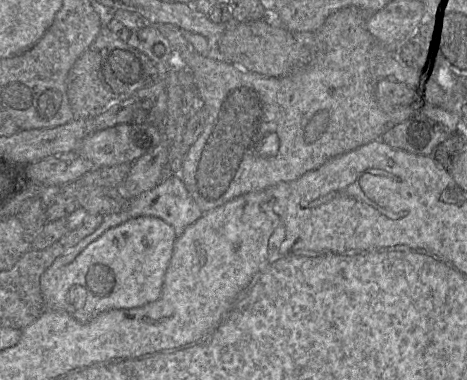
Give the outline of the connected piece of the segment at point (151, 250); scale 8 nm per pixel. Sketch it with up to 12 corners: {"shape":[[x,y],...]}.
{"shape":[[156,216],[109,228],[56,271],[45,309],[88,322],[162,293]]}

